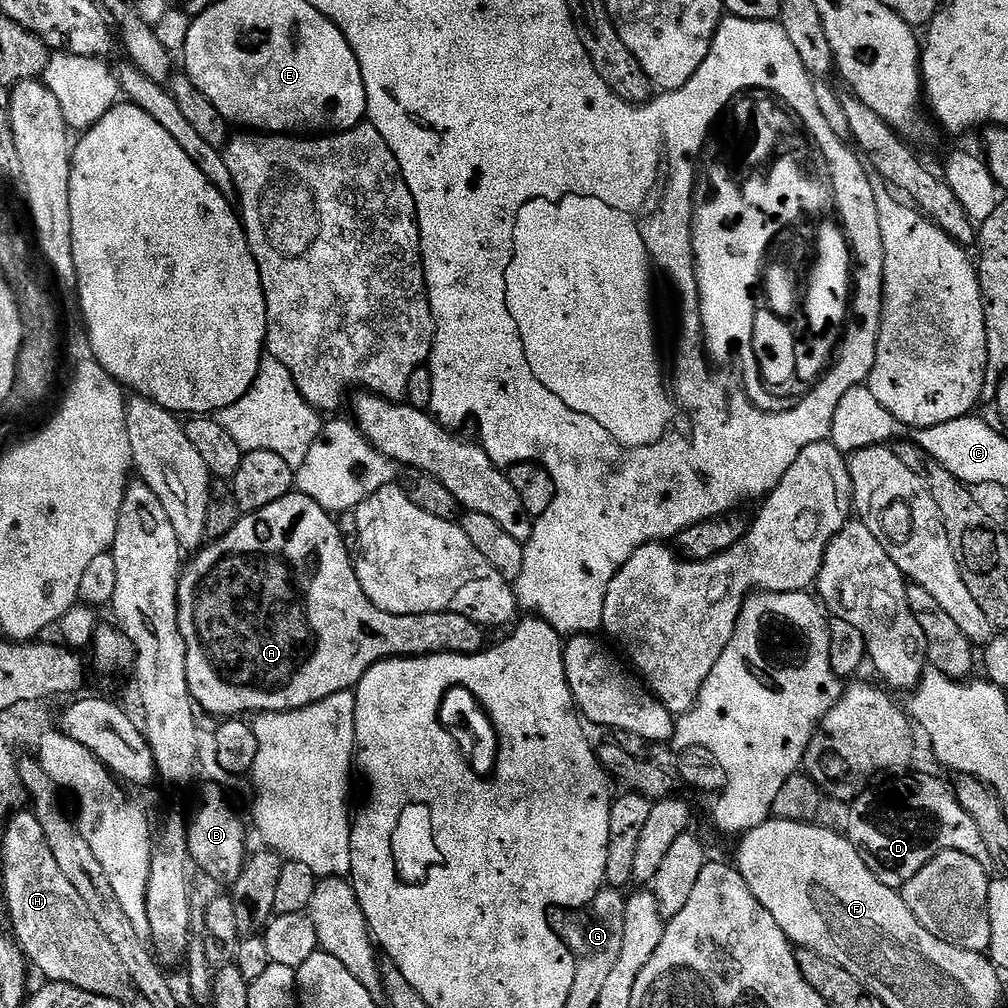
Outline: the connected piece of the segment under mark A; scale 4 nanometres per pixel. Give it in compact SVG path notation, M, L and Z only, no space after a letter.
M292 490L287 496L278 498L277 501L271 502L264 509L257 512L249 512L241 515L240 521L234 526L234 530L230 530L230 534L226 534L221 540L212 540L205 543L203 547L195 553L196 556L192 561L183 565L180 573L180 585L178 586L178 626L182 638L186 642L186 682L188 689L192 695L195 707L201 713L209 712L212 716L220 716L219 718L240 718L244 712L252 712L251 714L259 714L261 712L289 712L290 710L298 710L310 706L314 702L322 702L322 698L330 698L330 694L338 694L339 692L347 692L355 689L356 684L366 674L366 670L370 670L370 666L374 666L380 660L395 660L398 656L433 656L439 652L453 652L454 654L462 654L463 656L473 656L475 652L481 651L485 647L484 635L485 629L481 625L475 624L470 618L466 618L462 614L454 614L453 612L435 612L434 614L390 614L386 610L382 610L378 606L374 606L374 602L370 602L370 598L366 598L366 594L362 590L362 586L358 582L358 574L356 573L356 565L353 557L348 557L349 545L345 543L342 534L339 533L339 526L334 519L333 513L327 512L322 506L318 506L318 502L314 502L314 498L304 496L299 490Z

